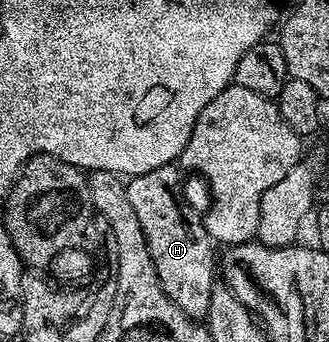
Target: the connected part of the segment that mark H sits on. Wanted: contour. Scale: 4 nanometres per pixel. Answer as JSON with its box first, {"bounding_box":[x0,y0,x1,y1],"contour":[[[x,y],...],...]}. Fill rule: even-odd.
{"bounding_box":[125,163,215,318],"contour":[[[176,163],[164,164],[155,170],[147,170],[147,174],[132,177],[125,189],[127,198],[131,198],[131,206],[135,206],[139,226],[143,226],[163,290],[179,310],[194,318],[205,318],[209,314],[211,290],[215,287],[215,241],[207,234],[204,219],[198,213],[196,216],[192,206],[185,204],[181,197],[181,175],[182,169]]]}

